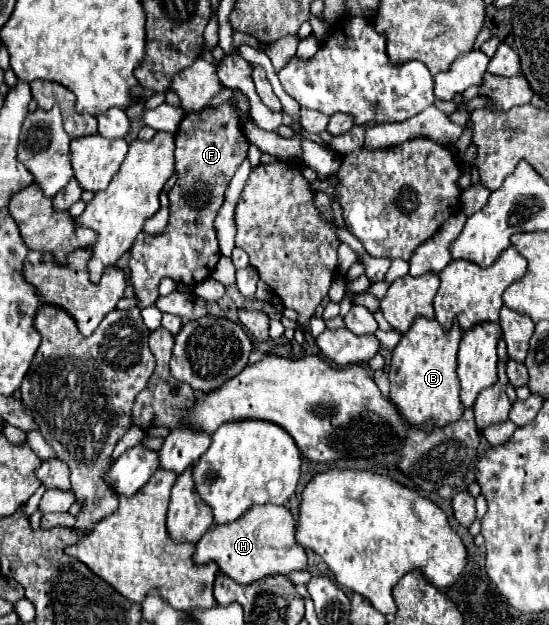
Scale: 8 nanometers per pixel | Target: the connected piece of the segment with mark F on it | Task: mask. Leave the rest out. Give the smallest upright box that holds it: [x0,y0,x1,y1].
[130,100,250,308]

